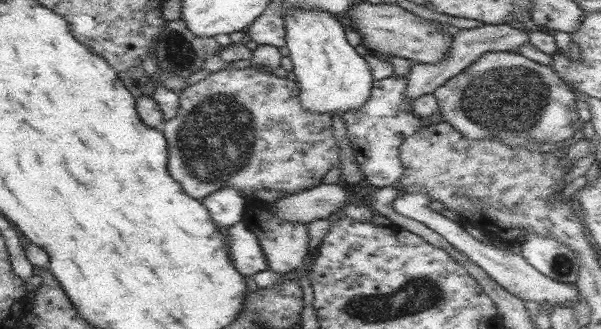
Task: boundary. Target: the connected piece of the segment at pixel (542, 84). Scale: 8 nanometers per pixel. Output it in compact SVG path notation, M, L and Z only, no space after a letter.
M513 51L484 52L434 94L443 121L470 140L500 137L511 146L539 142L557 147L571 143L585 125L576 109L576 93L553 67Z

